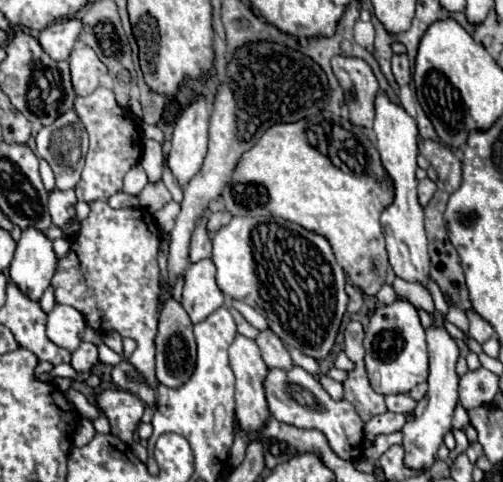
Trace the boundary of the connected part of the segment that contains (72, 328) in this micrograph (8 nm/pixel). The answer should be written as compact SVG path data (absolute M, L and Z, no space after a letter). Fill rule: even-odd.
M57 304L51 310L49 320L47 320L47 338L53 344L69 352L75 352L81 344L83 332L85 332L85 320L81 312L63 304Z

